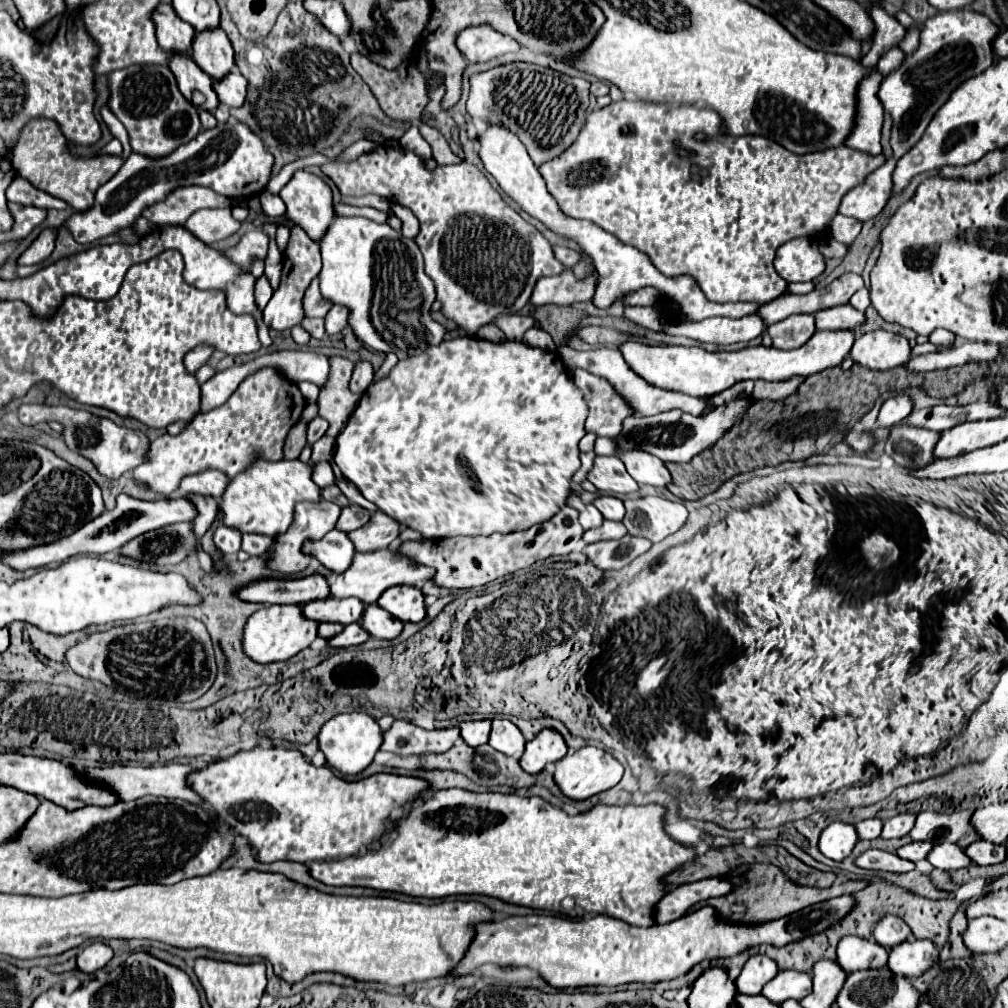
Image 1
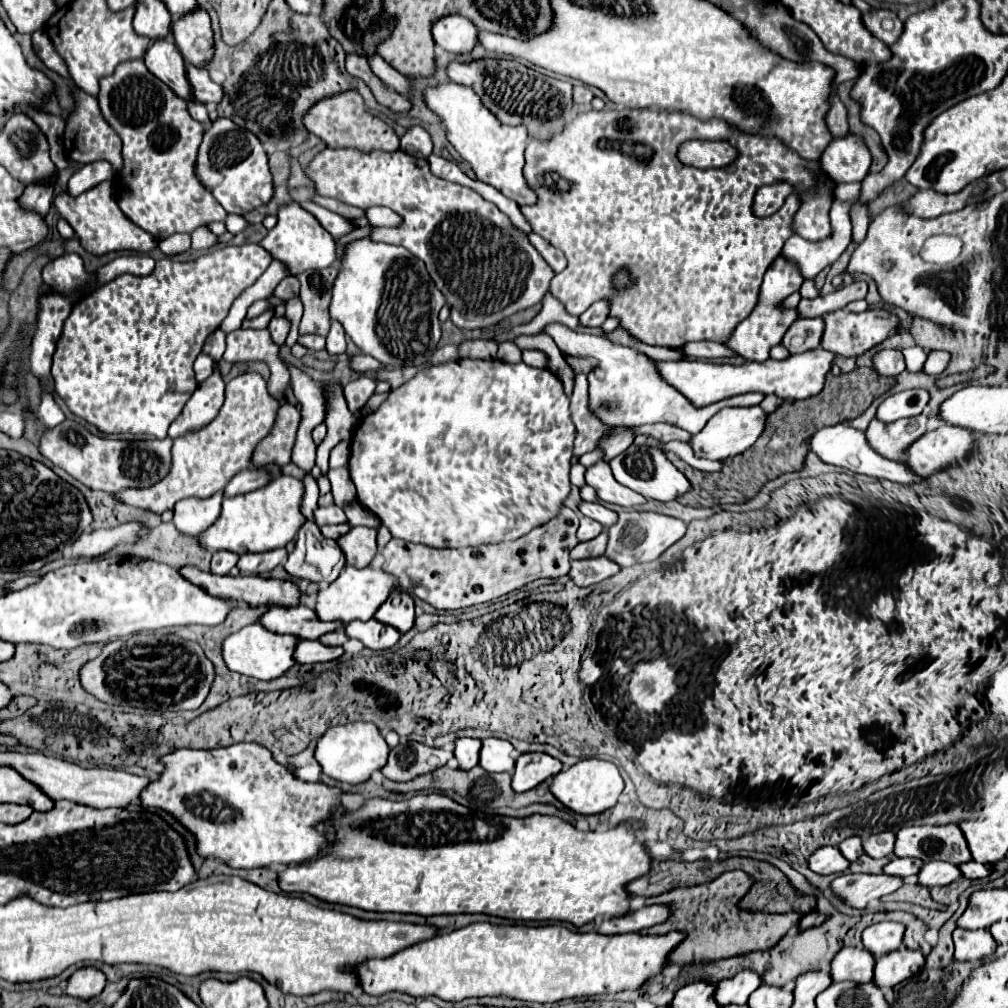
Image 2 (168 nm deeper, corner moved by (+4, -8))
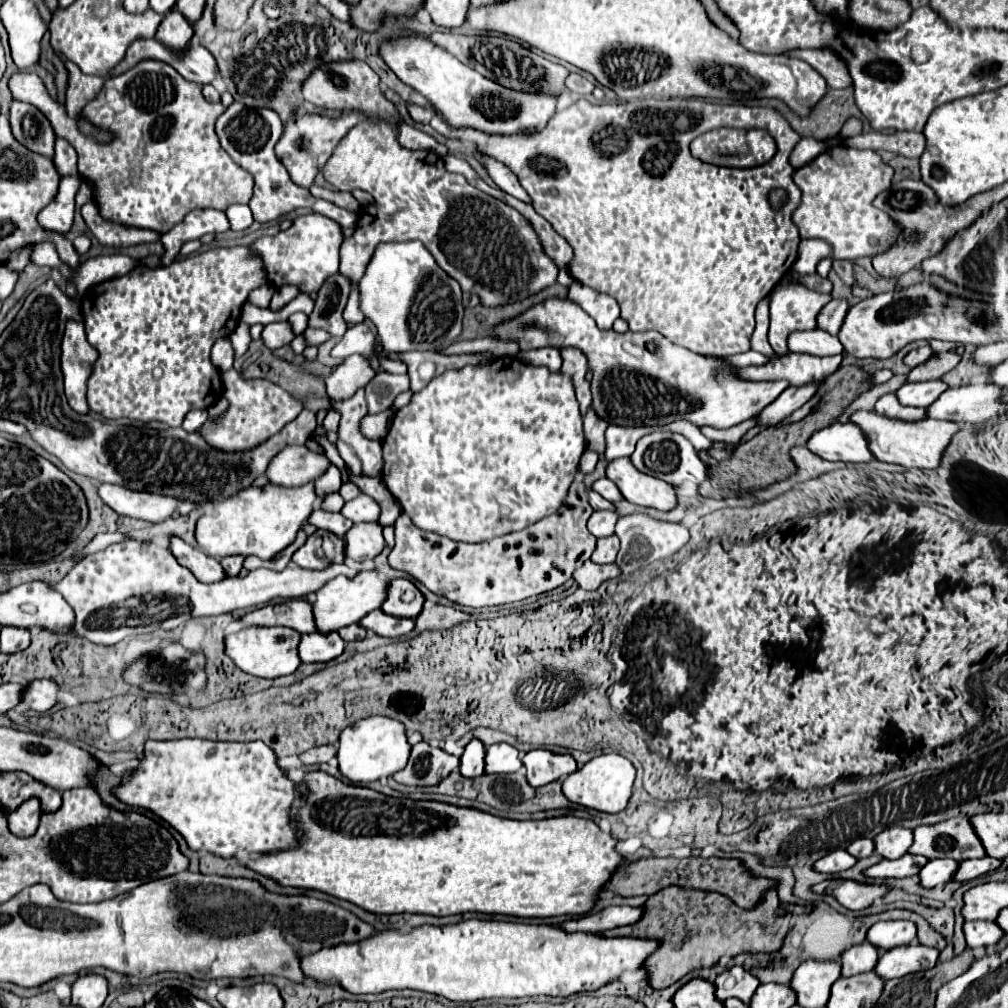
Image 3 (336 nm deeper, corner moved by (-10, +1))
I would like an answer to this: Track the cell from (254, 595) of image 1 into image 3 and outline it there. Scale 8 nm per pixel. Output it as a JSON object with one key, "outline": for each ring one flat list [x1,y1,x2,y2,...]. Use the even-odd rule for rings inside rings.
{"outline":[[172,537,172,553,180,565,188,567,196,575,198,581,214,583,214,581,222,581,226,577,222,565,214,557,202,553,202,549,186,545,178,537]]}

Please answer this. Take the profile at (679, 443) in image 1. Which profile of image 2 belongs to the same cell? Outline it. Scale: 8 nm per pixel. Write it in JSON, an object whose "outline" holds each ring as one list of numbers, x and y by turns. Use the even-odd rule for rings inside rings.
{"outline":[[750,406,750,408,724,408,718,414,710,418,706,428,700,434,694,434,690,440,690,446,694,448,698,458,708,458,708,460,726,460,728,456,742,454,748,450,758,436,764,432,768,414,760,406]]}

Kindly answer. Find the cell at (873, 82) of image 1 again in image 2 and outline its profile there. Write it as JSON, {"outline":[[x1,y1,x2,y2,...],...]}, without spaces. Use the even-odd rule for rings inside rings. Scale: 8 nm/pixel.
{"outline":[[848,134,848,138,840,138,840,142,830,142,820,162,836,182,862,182,870,170,872,156,858,136]]}

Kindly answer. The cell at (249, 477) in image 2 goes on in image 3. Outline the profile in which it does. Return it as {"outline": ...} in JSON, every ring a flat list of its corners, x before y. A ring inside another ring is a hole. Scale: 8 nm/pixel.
{"outline":[[290,445,282,449,274,461,270,461,266,477,274,485,296,487,318,479,328,469,328,465,330,461,326,455,316,455,304,445]]}

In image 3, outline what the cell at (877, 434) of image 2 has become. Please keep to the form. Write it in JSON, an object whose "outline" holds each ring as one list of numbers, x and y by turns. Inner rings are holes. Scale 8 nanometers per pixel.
{"outline":[[888,393,888,395,880,397,874,411,882,413,884,417,894,417,898,421,922,421,922,419,926,419,926,409,904,407,904,405,898,403,894,393]]}

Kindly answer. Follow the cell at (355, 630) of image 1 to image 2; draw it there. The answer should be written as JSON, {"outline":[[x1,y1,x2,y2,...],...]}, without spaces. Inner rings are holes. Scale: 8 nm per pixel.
{"outline":[[304,640,304,642,298,642,296,644,296,650,294,650,294,660,298,664,316,664,316,662,330,662,330,660,336,660,342,656,342,648,336,646,324,646,320,644,318,640]]}

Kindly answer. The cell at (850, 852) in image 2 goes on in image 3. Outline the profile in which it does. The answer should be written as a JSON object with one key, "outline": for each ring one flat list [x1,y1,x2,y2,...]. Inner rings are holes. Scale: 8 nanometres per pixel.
{"outline":[[860,837,860,839,856,839,856,841,852,841,848,845,848,853,854,855,856,859,870,857,874,853,874,841,872,839,866,839,866,837]]}

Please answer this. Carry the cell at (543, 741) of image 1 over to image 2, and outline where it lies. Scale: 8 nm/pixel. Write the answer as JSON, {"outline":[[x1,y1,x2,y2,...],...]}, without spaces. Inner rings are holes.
{"outline":[[520,754,516,760,516,772,512,776,514,792,526,792,536,788,540,782,556,776,562,770,560,760,548,754]]}

